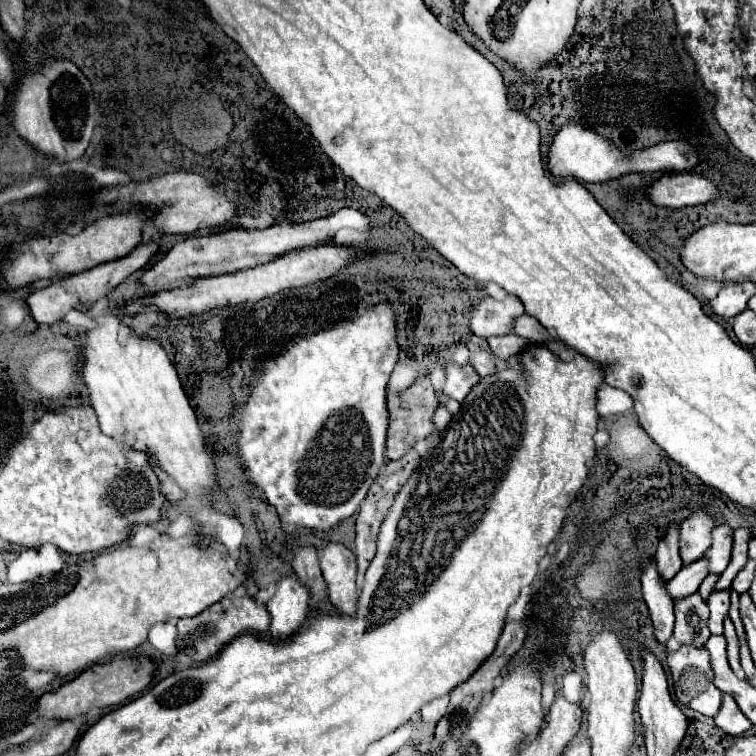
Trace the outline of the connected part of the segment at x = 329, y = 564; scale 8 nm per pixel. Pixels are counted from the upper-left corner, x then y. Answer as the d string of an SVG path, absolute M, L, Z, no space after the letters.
M328 543L322 551L318 551L320 569L328 583L328 595L332 605L344 613L356 615L356 559L354 553L340 545Z

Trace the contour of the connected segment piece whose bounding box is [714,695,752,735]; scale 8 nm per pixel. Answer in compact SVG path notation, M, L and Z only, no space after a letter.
M724 695L722 707L716 713L714 721L728 735L742 735L752 727L750 719L746 719L746 715L738 709L736 701L732 701L732 697L728 697L728 695Z

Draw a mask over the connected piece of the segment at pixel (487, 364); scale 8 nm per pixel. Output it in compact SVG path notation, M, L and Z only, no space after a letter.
M470 337L468 341L468 349L472 353L472 367L476 369L476 373L480 377L488 377L492 373L496 373L496 357L488 347L488 341L482 337Z

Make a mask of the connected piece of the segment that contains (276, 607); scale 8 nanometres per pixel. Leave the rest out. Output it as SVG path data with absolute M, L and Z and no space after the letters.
M284 577L278 583L276 595L266 603L270 613L270 635L286 639L300 629L308 613L308 589L296 577Z

